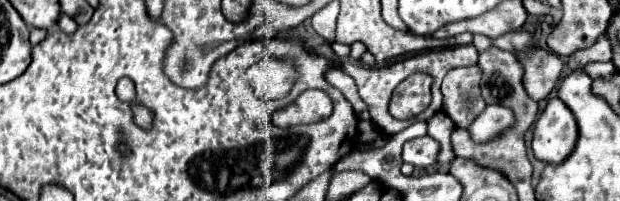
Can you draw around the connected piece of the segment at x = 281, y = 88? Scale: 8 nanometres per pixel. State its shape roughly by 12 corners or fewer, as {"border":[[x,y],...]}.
{"border":[[266,57],[246,75],[256,97],[284,97],[296,79],[290,63]]}

